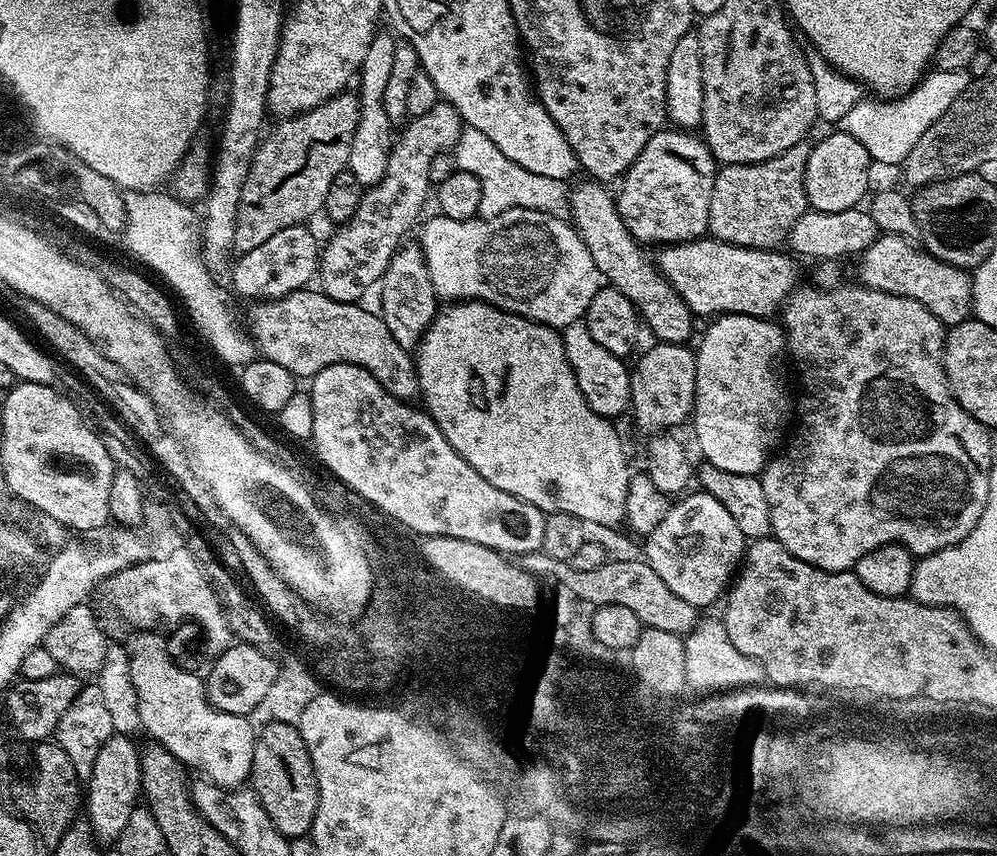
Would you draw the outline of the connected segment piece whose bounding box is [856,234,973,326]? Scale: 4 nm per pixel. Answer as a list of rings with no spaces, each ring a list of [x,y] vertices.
[[[877,235],[875,242],[860,253],[858,263],[857,277],[864,287],[914,298],[914,302],[922,302],[945,326],[961,324],[973,315],[971,275],[963,268],[934,258],[923,247],[915,248],[903,236]]]

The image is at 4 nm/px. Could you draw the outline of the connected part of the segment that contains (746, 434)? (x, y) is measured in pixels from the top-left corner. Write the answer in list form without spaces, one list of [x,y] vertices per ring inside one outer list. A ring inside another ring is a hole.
[[[718,316],[711,321],[712,324],[704,332],[700,340],[700,348],[696,353],[696,397],[690,417],[692,432],[696,435],[696,444],[700,447],[703,459],[712,464],[718,470],[726,470],[726,474],[744,474],[746,476],[759,476],[763,472],[768,461],[777,451],[776,443],[783,441],[784,423],[788,420],[788,388],[784,385],[784,352],[786,356],[786,333],[775,319],[763,316]]]

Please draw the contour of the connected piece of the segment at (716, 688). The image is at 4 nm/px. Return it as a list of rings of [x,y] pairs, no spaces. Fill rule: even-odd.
[[[701,619],[696,627],[684,636],[684,645],[687,687],[697,688],[697,693],[726,692],[729,689],[745,690],[759,685],[764,680],[762,666],[757,664],[754,658],[746,658],[746,654],[738,654],[738,650],[734,650],[734,642],[730,642],[730,634],[726,634],[719,619]]]

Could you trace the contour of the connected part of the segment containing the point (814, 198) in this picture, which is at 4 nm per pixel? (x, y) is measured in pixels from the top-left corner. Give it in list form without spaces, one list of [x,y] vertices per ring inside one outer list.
[[[833,130],[829,136],[815,141],[806,162],[804,179],[809,209],[814,212],[837,212],[857,207],[869,195],[868,171],[871,168],[874,168],[874,162],[866,146],[862,146],[858,138],[850,138],[850,134]]]

